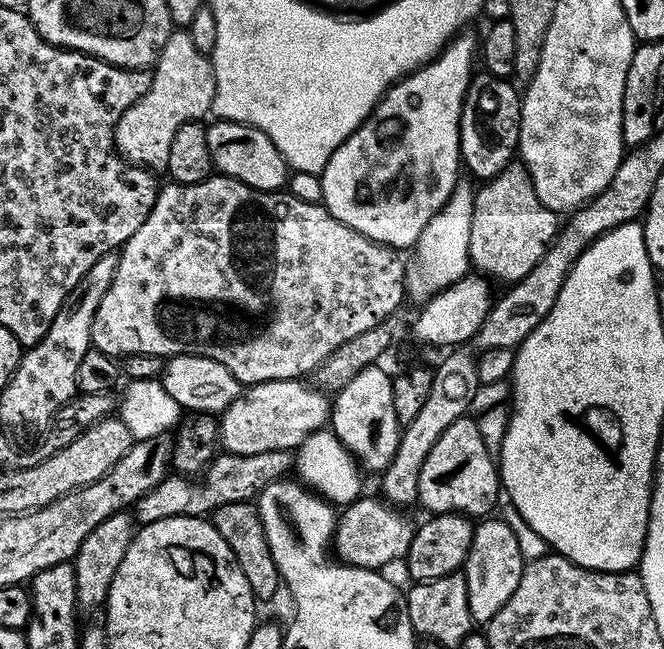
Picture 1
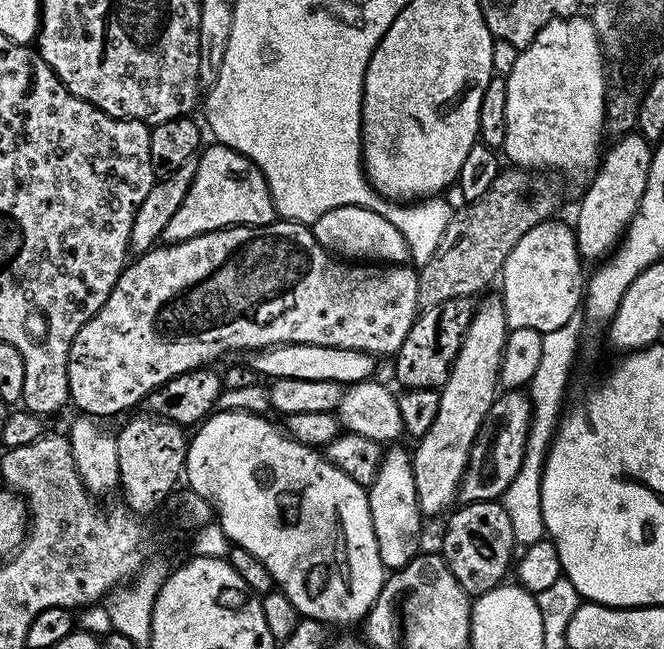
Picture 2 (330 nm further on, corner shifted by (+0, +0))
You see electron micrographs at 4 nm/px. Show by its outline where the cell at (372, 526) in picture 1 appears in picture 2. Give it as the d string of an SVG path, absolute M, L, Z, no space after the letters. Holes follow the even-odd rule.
M504 390L497 395L495 402L484 419L484 425L478 430L474 442L470 446L470 454L466 468L460 479L458 500L460 504L470 502L486 502L500 500L504 491L514 481L525 460L528 428L531 426L532 406L529 397L520 390Z

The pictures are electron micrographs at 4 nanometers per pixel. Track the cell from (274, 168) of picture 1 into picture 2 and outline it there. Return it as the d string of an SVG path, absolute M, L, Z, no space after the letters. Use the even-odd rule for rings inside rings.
M215 142L209 143L209 145L209 148L207 145L199 153L198 174L194 174L194 182L190 186L186 198L182 201L182 206L178 206L174 218L170 218L169 224L166 225L163 235L165 241L175 242L194 238L198 234L206 234L219 228L236 228L240 224L257 228L266 226L277 219L276 207L270 198L270 190L266 186L266 178L262 174L262 170L258 170L258 166L254 162L250 162L250 158L238 154L238 150Z

